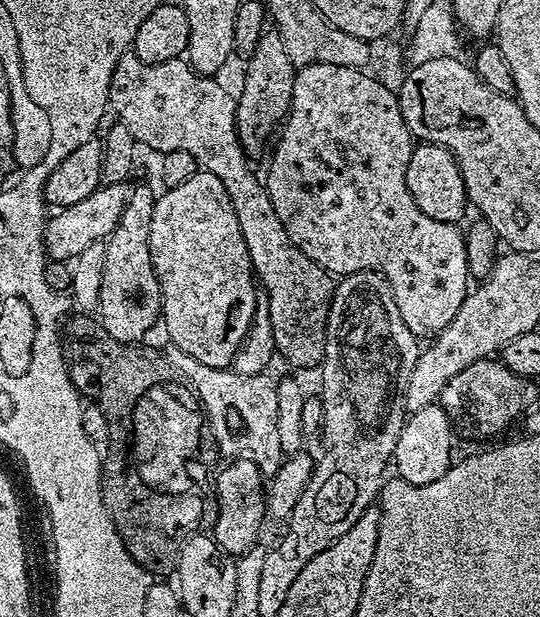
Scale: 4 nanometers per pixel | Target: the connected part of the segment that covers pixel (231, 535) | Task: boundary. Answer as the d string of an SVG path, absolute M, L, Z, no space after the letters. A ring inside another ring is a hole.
M233 459L214 480L214 495L217 502L214 539L225 552L239 554L248 551L257 543L256 535L266 524L266 484L262 473L252 460Z

